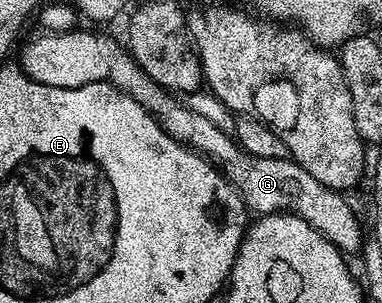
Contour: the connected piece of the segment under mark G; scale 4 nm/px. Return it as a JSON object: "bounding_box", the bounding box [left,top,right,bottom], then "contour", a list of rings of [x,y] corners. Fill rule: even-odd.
{"bounding_box":[19,27,363,255],"contour":[[[74,27],[64,31],[53,31],[48,35],[41,35],[45,37],[35,38],[22,51],[19,64],[32,81],[38,81],[51,87],[63,87],[64,89],[78,89],[92,81],[108,81],[116,89],[121,89],[127,95],[131,95],[131,99],[135,99],[140,103],[163,126],[167,135],[171,135],[181,145],[200,153],[202,157],[212,161],[228,177],[234,189],[241,194],[246,206],[252,212],[254,209],[254,214],[264,215],[267,213],[280,213],[282,211],[294,214],[302,217],[307,223],[311,223],[311,227],[318,229],[342,253],[352,255],[352,253],[360,254],[362,252],[363,236],[361,237],[361,221],[357,218],[356,211],[345,202],[344,197],[346,196],[342,192],[319,183],[319,179],[315,179],[315,175],[311,175],[308,171],[303,171],[303,167],[299,167],[299,163],[289,157],[284,157],[283,159],[263,159],[262,157],[253,157],[252,154],[244,152],[230,134],[219,131],[219,127],[215,127],[215,123],[208,121],[205,116],[199,115],[199,111],[191,111],[188,103],[181,102],[180,105],[177,102],[180,100],[170,96],[161,85],[156,85],[137,66],[137,60],[132,57],[128,48],[122,42],[120,45],[113,37],[104,37],[101,33],[88,33],[87,30],[81,28]]]}

